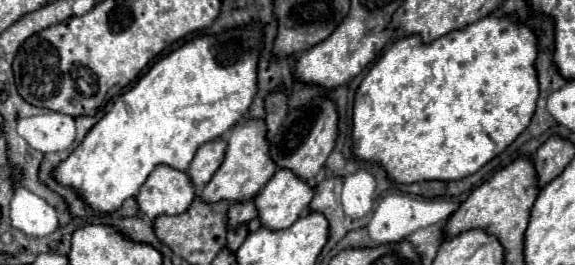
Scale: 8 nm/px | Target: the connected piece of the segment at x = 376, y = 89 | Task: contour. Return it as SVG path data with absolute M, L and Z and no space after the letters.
M486 16L474 24L470 24L464 30L456 30L448 36L442 36L434 40L432 44L422 44L420 36L410 36L396 40L382 56L380 60L370 68L370 72L364 76L362 84L356 90L354 96L354 112L352 112L352 156L362 162L374 162L380 168L384 168L386 176L394 184L414 184L414 182L424 182L424 180L440 180L440 182L450 182L450 180L462 180L474 172L478 172L486 162L496 158L500 152L504 152L530 124L536 100L538 100L538 80L536 80L536 70L534 70L534 60L538 54L538 38L536 34L512 22L508 16Z

